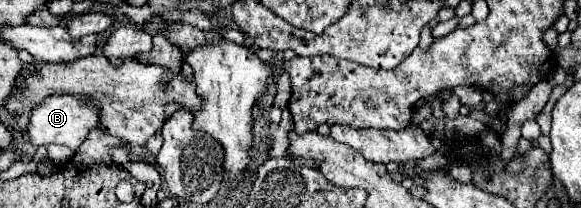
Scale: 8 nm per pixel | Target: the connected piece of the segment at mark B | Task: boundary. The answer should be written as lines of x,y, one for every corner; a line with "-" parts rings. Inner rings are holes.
51,95
45,97
33,111
27,127
27,135
33,147
59,143
69,149
77,149
99,123
99,103
95,99
81,99
77,95

